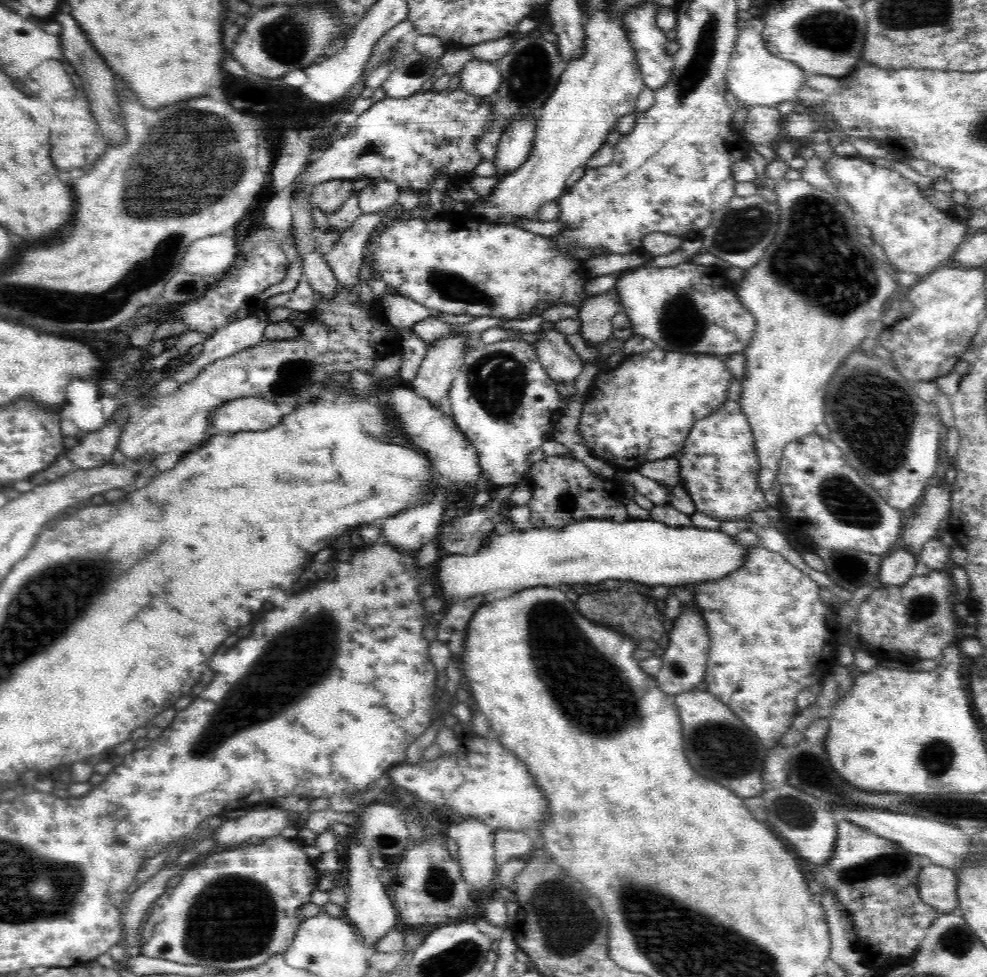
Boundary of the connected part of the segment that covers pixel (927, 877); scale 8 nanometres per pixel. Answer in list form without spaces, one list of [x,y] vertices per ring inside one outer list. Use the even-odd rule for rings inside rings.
[[[934,863],[924,864],[923,870],[918,876],[918,892],[924,903],[933,906],[941,914],[950,914],[950,912],[958,911],[958,878],[956,872],[938,866]]]

